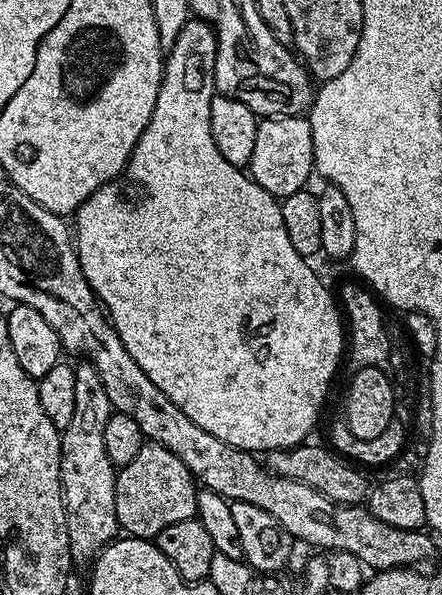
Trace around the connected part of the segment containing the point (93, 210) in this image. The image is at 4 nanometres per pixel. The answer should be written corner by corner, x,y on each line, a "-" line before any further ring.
190,19
182,31
178,31
178,39
174,39
174,47
167,50
164,59
164,74
154,115
150,115
150,123
146,131
142,131
128,160
128,168
118,184
98,187
98,191
94,191
94,195
90,195
90,199
86,199
86,203
76,210
74,244
86,283
90,283
97,301
106,310
118,339
122,339
122,347
130,351
130,359
134,359
134,363
146,371
146,379
150,379
150,383
154,383
154,387
158,387
158,391
162,391
162,395
166,395
166,399
170,399
170,403
174,403
174,407
178,407
186,419
198,423
202,431
218,435
218,439
222,439
222,443
230,443
230,447
244,449
253,455
267,455
275,449
292,449
295,445
305,444
311,438
308,436
324,409
324,400
336,377
340,356
346,353
346,325
333,290
331,293
320,282
319,275
308,266
311,265
309,258
294,251
294,243
290,243
290,235
286,235
286,223
282,223
280,201
267,193
243,168
226,163
218,147
214,147
214,135
210,135
210,103
217,94
212,72
214,53
211,48
184,49
184,45
212,47
215,43
216,32
206,21

